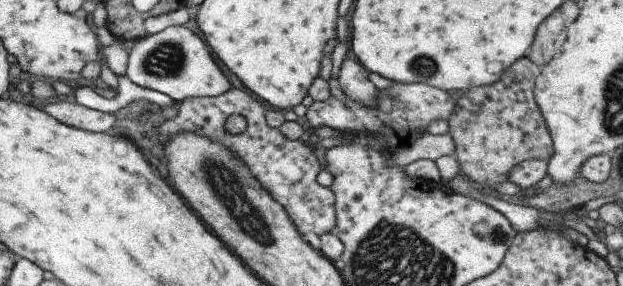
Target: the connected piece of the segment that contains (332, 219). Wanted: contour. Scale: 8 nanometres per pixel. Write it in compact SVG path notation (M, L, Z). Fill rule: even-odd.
M233 88L222 96L187 98L181 103L177 115L160 126L157 140L166 146L166 142L180 132L194 132L210 138L230 148L238 158L242 158L252 170L252 174L258 178L258 182L270 191L270 196L284 206L300 234L312 232L321 237L336 231L337 195L331 187L324 187L316 180L320 171L325 170L324 166L320 164L312 148L298 140L286 138L280 128L268 126L262 102L258 102L250 92ZM234 114L243 116L247 123L247 127L240 134L230 134L226 130L228 118Z

